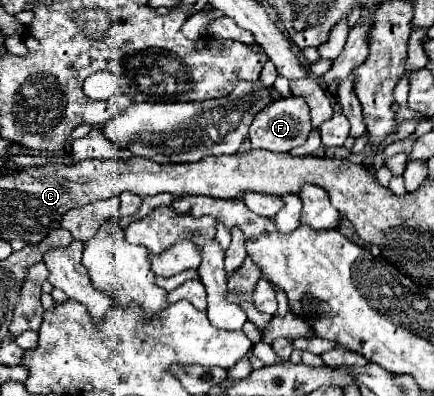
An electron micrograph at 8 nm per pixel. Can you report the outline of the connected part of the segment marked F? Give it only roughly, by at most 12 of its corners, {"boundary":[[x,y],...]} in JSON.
{"boundary":[[281,97],[254,117],[256,149],[288,153],[310,131],[302,97]]}

